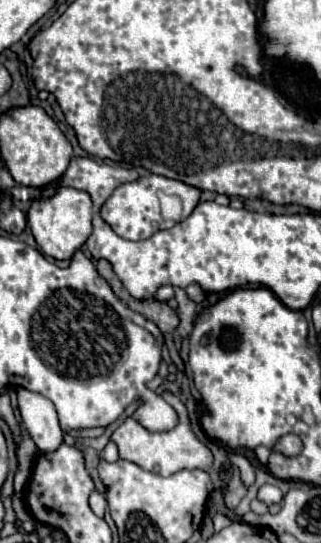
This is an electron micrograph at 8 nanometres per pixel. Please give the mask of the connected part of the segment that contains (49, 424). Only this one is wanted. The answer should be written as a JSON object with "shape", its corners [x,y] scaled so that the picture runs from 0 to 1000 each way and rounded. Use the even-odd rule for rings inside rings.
{"shape":[[[56,715],[56,751],[69,762],[69,781],[93,796],[93,807],[125,832],[168,832],[199,814],[199,796],[181,777],[168,744],[131,726]]]}

